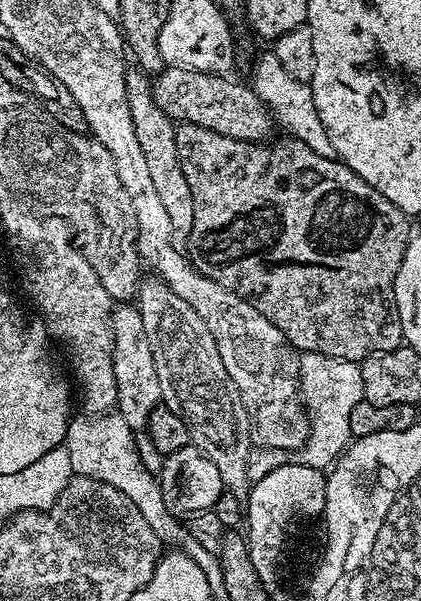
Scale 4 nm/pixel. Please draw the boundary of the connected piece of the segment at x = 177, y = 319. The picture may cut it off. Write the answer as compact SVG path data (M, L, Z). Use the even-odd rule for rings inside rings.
M151 275L140 284L137 294L137 308L141 315L141 323L145 323L145 336L149 338L149 351L153 351L153 363L157 366L157 379L161 383L162 404L169 407L189 427L191 444L209 458L221 471L224 490L231 490L240 499L246 498L249 492L246 463L253 448L251 420L245 411L245 403L241 403L241 395L229 379L229 371L225 371L225 363L221 363L221 351L217 351L217 343L205 327L205 319L185 303L178 295L173 295L171 288Z

